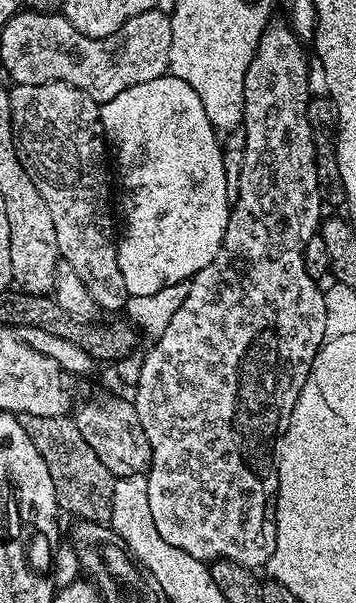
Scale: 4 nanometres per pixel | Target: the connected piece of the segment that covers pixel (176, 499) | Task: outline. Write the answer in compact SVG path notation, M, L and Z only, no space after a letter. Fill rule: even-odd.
M272 23L263 31L263 37L259 39L259 45L253 54L253 62L249 62L249 70L245 70L245 110L241 125L245 134L245 158L244 165L241 166L240 189L231 209L221 250L217 250L217 258L213 258L208 266L191 278L189 296L178 307L165 327L165 332L150 345L151 349L146 350L140 380L133 387L133 403L137 410L137 418L141 418L141 427L145 430L145 438L149 438L151 451L151 466L145 475L153 526L157 526L157 534L161 534L161 538L165 538L169 546L177 546L177 550L185 550L185 554L193 554L193 558L204 562L228 560L252 570L262 569L269 562L275 549L275 491L279 485L275 469L276 457L273 453L293 414L293 406L305 386L305 379L321 346L323 331L327 325L324 289L318 281L311 279L305 270L303 257L305 242L309 242L309 238L313 238L320 231L321 217L324 215L323 204L325 205L324 197L319 190L315 143L307 117L308 99L307 56L303 53L298 38L285 25Z

